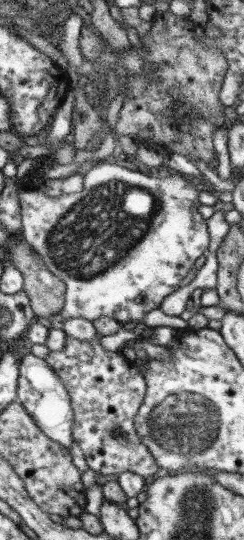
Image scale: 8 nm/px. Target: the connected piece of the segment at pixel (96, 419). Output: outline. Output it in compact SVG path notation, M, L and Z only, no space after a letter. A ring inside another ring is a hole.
M64 336L64 348L50 350L44 362L58 375L71 398L71 437L81 448L88 469L100 475L132 472L142 478L157 472L154 458L141 443L133 425L145 393L145 378L140 370L117 355L117 351L102 349L98 339L76 340Z

